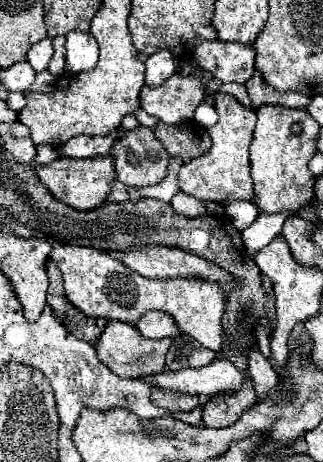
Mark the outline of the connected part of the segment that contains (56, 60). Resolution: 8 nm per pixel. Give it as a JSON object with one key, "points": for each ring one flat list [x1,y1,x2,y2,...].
{"points":[[54,37,52,45,54,45,54,55,50,59,48,71,58,77,64,73,64,37]]}

